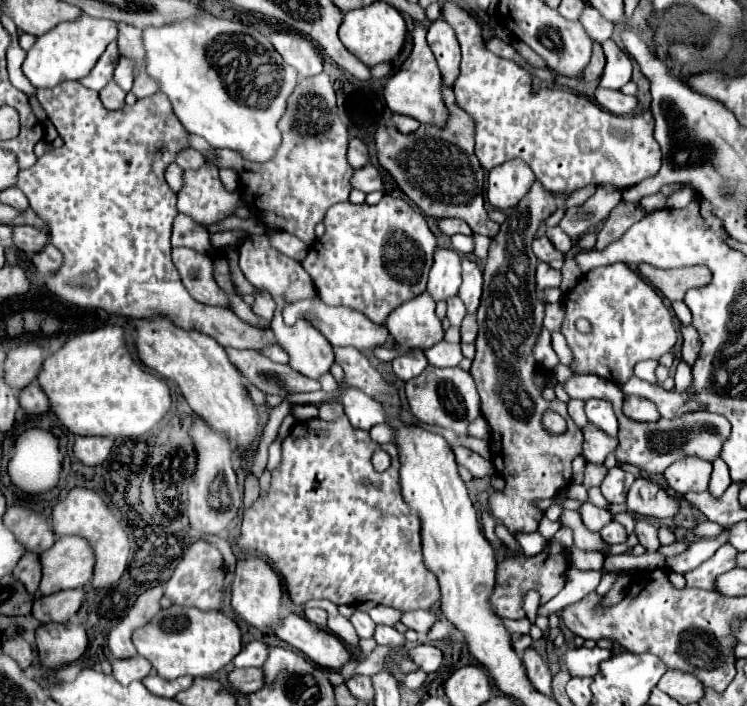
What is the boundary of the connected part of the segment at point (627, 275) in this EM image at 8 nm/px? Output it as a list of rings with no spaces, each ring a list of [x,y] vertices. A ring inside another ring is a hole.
[[[612,264],[612,266],[602,266],[596,268],[594,272],[588,272],[586,276],[580,278],[578,286],[574,286],[566,296],[564,296],[564,322],[562,322],[562,334],[568,340],[568,346],[572,350],[572,364],[570,368],[574,374],[596,374],[604,380],[610,380],[618,384],[620,388],[634,376],[634,366],[642,360],[658,360],[664,352],[672,350],[678,338],[678,330],[674,324],[674,314],[670,308],[664,304],[664,300],[638,276],[634,274],[626,264]],[[586,318],[592,326],[588,334],[582,334],[576,328],[576,320]]]

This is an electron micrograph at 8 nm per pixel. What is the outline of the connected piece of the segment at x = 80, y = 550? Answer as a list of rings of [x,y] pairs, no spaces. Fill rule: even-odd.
[[[60,536],[50,550],[42,552],[42,570],[42,594],[82,588],[94,576],[94,550],[80,536]]]

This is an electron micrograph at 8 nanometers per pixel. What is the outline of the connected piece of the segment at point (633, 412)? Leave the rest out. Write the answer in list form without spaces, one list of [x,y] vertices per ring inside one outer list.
[[[626,396],[622,412],[634,422],[658,422],[660,418],[656,406],[650,404],[646,398],[638,398],[638,396]]]

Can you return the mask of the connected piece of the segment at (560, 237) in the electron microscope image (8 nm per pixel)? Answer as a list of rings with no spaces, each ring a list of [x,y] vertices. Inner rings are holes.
[[[556,226],[556,228],[548,228],[548,230],[546,230],[546,236],[548,236],[550,242],[554,244],[554,248],[560,250],[562,254],[566,254],[566,252],[572,248],[572,240],[570,240],[570,236],[562,234],[562,230],[560,230],[558,226]]]

